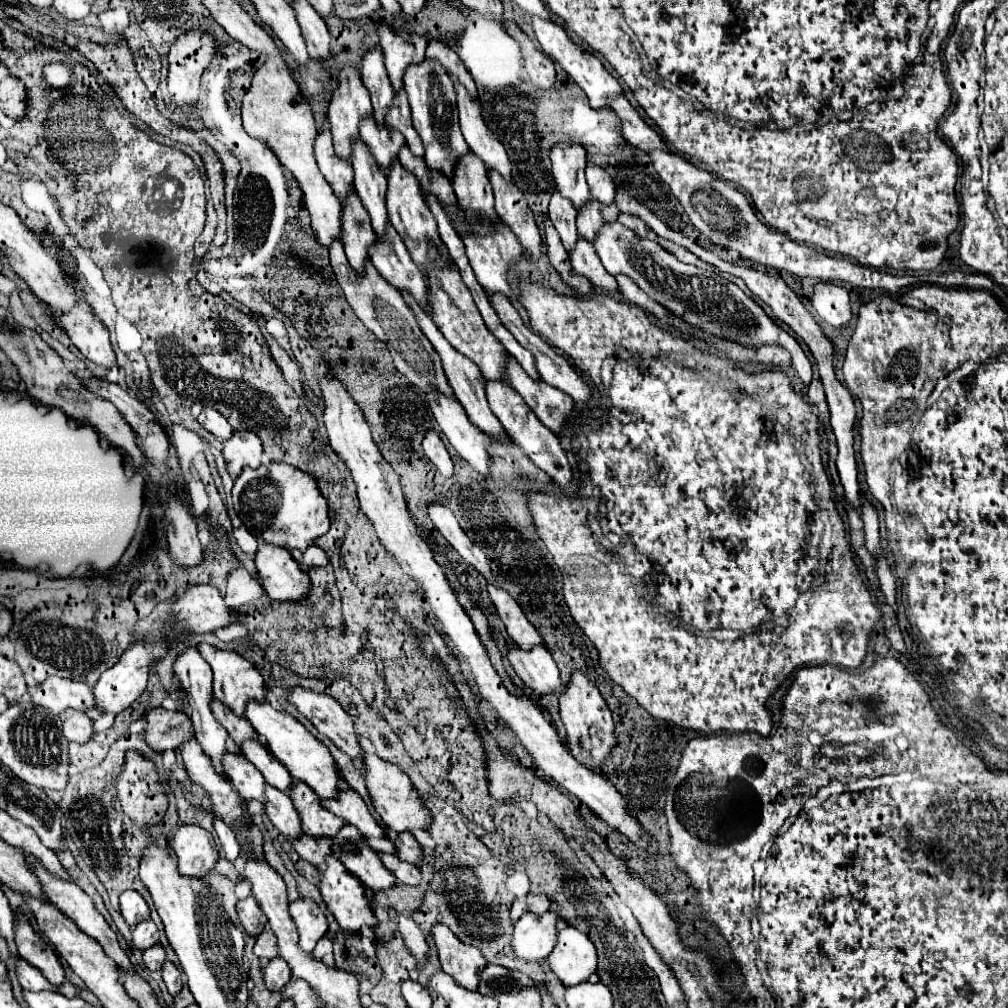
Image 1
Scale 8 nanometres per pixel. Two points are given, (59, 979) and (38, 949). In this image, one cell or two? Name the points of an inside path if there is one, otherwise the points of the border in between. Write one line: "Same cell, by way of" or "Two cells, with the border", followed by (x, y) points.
Same cell, by way of (41, 960)

